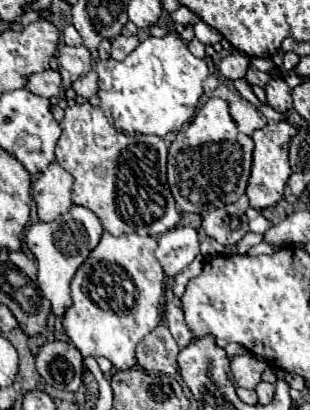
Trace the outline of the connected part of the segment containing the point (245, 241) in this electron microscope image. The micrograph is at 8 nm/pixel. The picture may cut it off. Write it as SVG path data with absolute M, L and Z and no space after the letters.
M248 232L238 244L236 244L236 248L234 248L234 252L232 254L238 254L238 256L244 256L252 246L256 246L256 244L260 244L264 238L262 236L258 236L258 234L252 234L252 232Z

